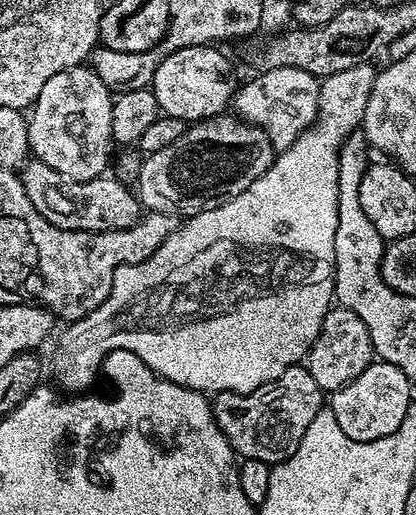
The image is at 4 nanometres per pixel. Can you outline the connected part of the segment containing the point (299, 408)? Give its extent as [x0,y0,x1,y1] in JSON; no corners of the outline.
[211,365,325,464]

